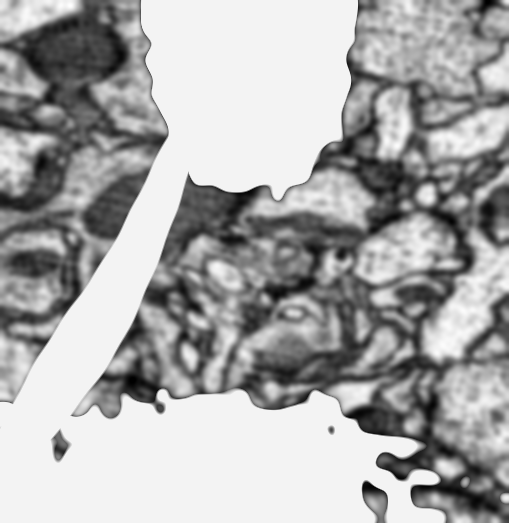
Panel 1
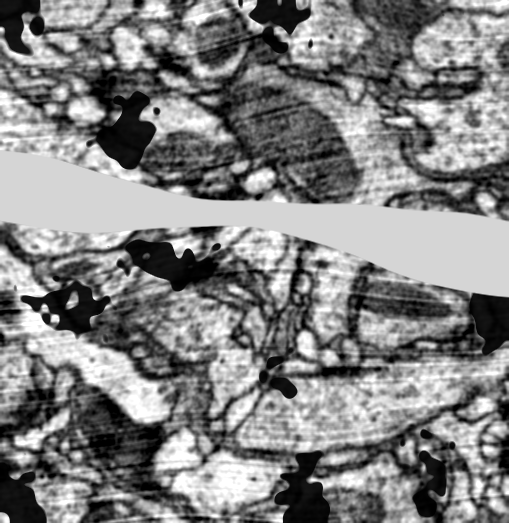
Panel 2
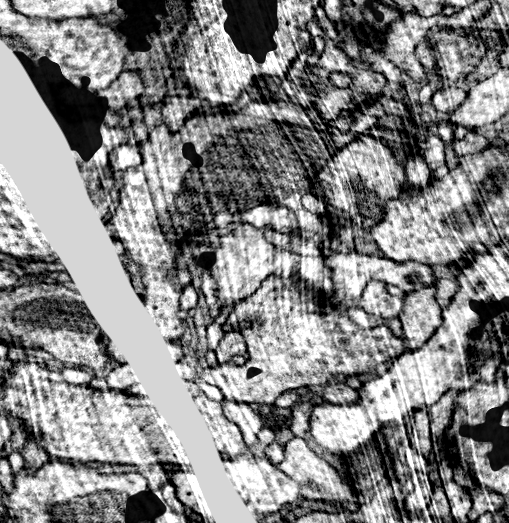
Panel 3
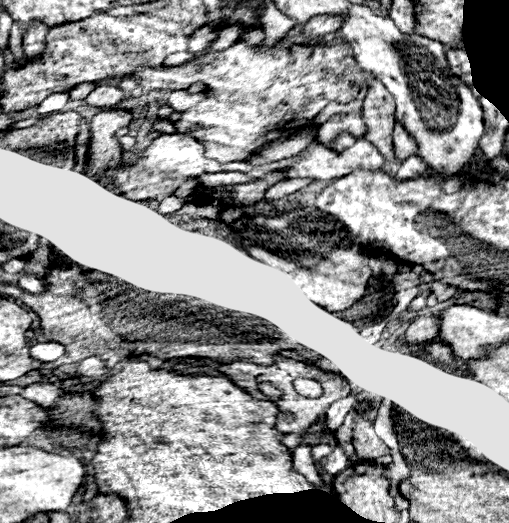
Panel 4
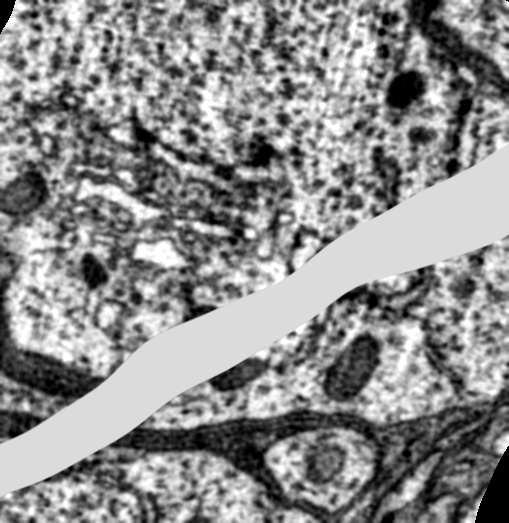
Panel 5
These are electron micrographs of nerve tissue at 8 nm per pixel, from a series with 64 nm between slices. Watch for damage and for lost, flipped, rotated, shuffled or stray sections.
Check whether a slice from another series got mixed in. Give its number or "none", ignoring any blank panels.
5

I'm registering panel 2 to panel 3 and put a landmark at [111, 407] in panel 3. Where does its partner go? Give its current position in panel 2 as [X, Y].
[335, 393]

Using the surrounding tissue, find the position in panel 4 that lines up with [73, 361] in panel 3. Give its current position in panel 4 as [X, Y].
[49, 117]

